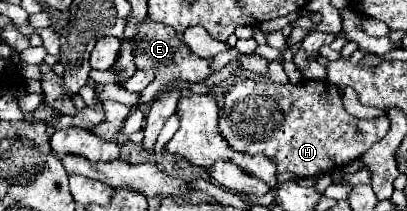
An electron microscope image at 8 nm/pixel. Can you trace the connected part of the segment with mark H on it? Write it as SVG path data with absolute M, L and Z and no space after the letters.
M239 80L227 90L219 118L219 132L233 150L263 154L277 164L277 172L295 172L301 178L343 168L379 142L387 130L387 118L359 120L347 114L339 88L327 80L303 80L301 84Z

